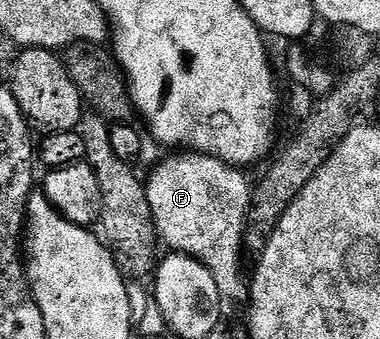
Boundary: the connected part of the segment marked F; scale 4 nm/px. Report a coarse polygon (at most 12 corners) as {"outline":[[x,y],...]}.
{"outline":[[194,151],[146,178],[158,240],[246,302],[252,182]]}

